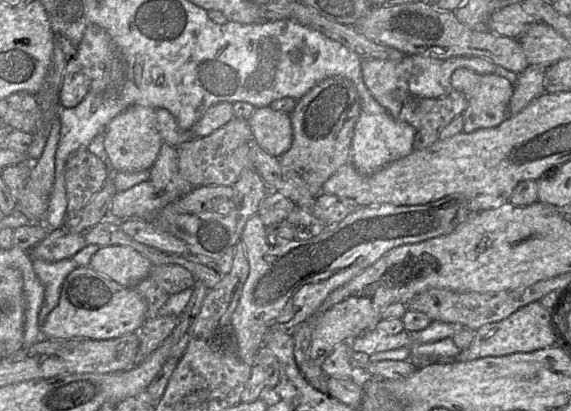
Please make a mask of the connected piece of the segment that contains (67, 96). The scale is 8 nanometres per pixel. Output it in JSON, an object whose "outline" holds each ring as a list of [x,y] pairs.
{"outline":[[[75,57],[68,60],[59,92],[61,107],[74,108],[89,93],[89,82]]]}

